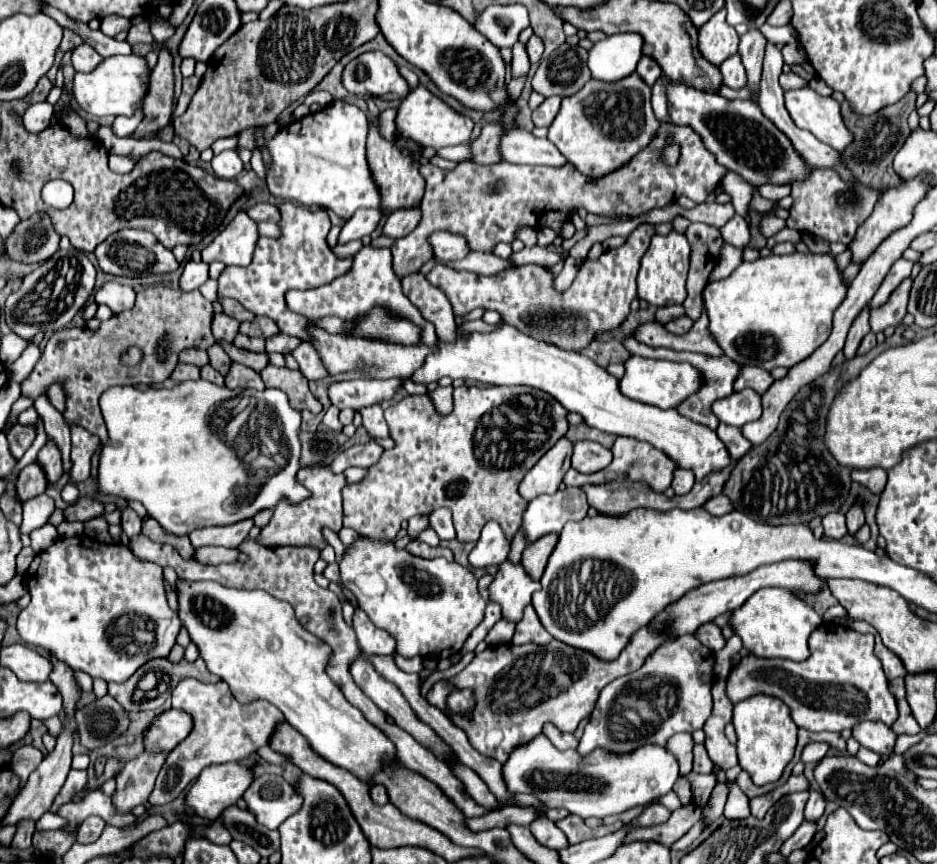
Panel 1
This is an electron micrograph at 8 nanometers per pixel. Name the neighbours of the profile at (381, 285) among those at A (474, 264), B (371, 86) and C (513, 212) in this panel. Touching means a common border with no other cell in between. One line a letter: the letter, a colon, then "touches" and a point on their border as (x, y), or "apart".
A: apart
B: apart
C: touches (392, 265)

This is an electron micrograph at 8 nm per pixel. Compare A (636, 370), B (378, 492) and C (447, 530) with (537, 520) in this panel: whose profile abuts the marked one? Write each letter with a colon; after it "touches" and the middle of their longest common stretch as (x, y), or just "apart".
A: apart
B: touches (522, 515)
C: apart

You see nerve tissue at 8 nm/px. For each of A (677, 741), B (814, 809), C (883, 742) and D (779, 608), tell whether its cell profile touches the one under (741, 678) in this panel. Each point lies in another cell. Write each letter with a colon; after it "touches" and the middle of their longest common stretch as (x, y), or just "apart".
A: apart
B: apart
C: touches (872, 720)
D: touches (788, 658)

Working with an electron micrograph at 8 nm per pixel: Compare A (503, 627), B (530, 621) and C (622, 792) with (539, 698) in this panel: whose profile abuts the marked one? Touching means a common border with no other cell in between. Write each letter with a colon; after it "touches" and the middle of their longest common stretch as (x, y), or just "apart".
A: touches (500, 644)
B: touches (532, 643)
C: touches (521, 745)

